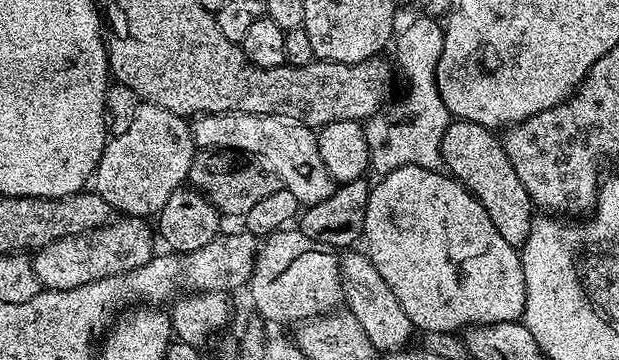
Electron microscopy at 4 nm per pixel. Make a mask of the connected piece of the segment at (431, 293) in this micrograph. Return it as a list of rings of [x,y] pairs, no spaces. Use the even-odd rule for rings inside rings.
[[[403,166],[391,173],[382,174],[378,180],[379,182],[371,185],[371,194],[365,207],[365,227],[361,241],[362,244],[367,244],[365,252],[373,263],[373,267],[377,267],[377,275],[381,275],[385,283],[389,283],[389,291],[397,295],[397,303],[401,303],[405,315],[409,315],[412,326],[416,330],[423,329],[422,331],[427,333],[455,333],[473,325],[499,324],[506,321],[518,322],[522,318],[525,307],[525,275],[520,250],[505,243],[504,237],[497,231],[492,220],[489,219],[488,211],[485,211],[485,207],[475,197],[475,194],[446,172],[419,166]]]

